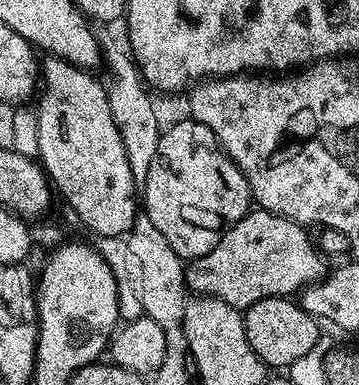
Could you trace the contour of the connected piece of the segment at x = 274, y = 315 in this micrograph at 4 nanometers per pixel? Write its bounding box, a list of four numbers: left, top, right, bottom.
[243,296,319,369]

